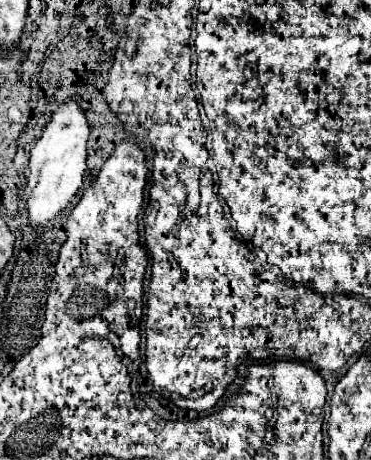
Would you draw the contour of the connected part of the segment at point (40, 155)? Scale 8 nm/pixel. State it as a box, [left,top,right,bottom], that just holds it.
[23,103,89,227]

